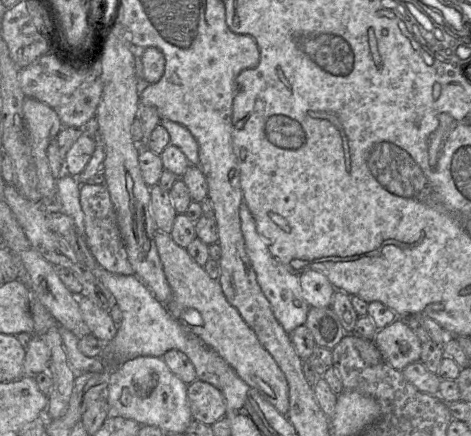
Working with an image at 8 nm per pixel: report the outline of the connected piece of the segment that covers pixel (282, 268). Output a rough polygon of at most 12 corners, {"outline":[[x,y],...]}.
{"outline":[[244,201],[240,219],[257,282],[290,334],[310,308],[299,276],[270,252]]}

